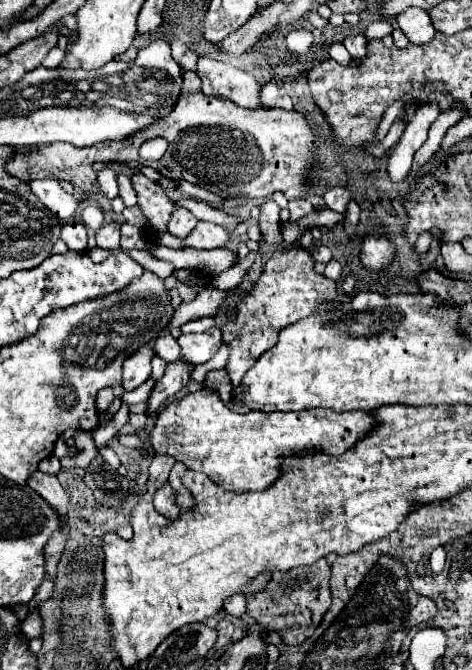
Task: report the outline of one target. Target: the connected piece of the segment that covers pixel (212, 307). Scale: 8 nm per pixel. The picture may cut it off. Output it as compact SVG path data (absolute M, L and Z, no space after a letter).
M203 287L197 297L189 303L181 303L181 307L175 311L171 323L165 327L163 333L169 333L175 327L181 327L183 323L197 321L203 317L215 317L219 309L225 305L229 297L229 291L219 291L215 287Z

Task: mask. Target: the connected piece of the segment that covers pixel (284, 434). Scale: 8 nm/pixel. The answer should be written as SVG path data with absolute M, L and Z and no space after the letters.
M201 389L195 393L185 395L177 403L169 403L163 407L155 419L153 427L153 439L149 439L155 453L171 455L177 461L183 461L187 469L201 471L209 479L213 479L215 485L221 485L227 491L235 493L249 493L249 491L263 491L269 483L273 483L279 477L279 457L281 455L293 455L293 453L305 453L311 449L321 449L331 455L339 455L355 445L357 439L365 437L365 433L373 427L373 419L317 419L317 413L297 411L297 413L264 413L253 411L245 413L243 417L239 413L229 413L227 405L219 399L219 395L211 389Z

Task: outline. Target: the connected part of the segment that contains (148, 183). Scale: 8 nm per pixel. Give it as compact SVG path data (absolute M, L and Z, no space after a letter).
M143 173L133 175L133 187L137 191L137 199L139 199L139 207L147 219L147 229L145 235L149 241L153 241L159 235L167 233L167 225L169 225L169 215L173 213L175 203L167 197L165 189L161 185L157 185L155 181L147 179Z

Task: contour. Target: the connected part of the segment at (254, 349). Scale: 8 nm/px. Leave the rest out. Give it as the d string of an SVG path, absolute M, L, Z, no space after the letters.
M303 247L275 249L267 259L251 295L243 297L237 305L237 321L221 325L223 339L231 345L227 371L233 385L239 383L239 379L263 351L275 345L277 331L283 327L283 323L293 323L311 315L323 301L349 301L349 295L339 295L333 279L325 277L323 273L315 273L313 257Z

